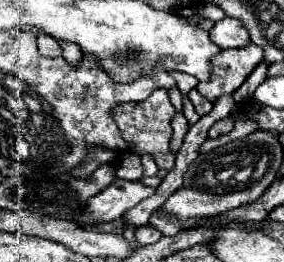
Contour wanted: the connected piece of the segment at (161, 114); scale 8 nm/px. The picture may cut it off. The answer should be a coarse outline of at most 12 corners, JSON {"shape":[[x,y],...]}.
{"shape":[[159,88],[139,104],[121,104],[115,124],[127,152],[151,154],[171,170],[169,92]]}

